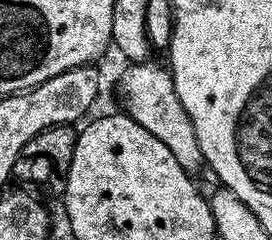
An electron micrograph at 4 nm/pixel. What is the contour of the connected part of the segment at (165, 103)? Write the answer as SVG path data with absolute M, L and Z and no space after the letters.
M151 61L131 63L119 81L117 93L120 98L127 96L124 107L126 114L159 141L168 145L169 151L179 165L188 171L194 171L195 168L200 167L203 157L200 143L197 141L192 119L185 113L184 106L176 95L176 87L173 85L168 68L153 65Z

